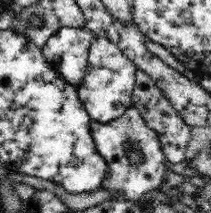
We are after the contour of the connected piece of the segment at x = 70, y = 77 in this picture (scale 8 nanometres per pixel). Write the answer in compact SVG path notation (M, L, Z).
M61 28L41 48L45 59L65 81L78 85L88 66L88 53L95 39L88 28Z

